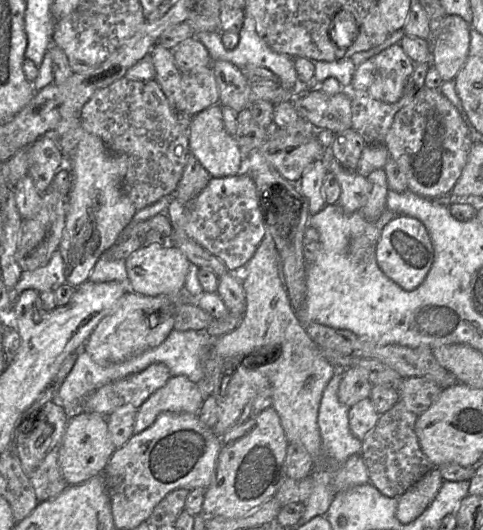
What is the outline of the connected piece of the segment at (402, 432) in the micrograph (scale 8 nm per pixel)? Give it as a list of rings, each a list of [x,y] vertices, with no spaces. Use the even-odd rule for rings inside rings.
[[[398,401],[380,415],[376,425],[362,440],[360,455],[367,468],[369,482],[387,497],[400,497],[433,468],[415,433],[417,417]]]

